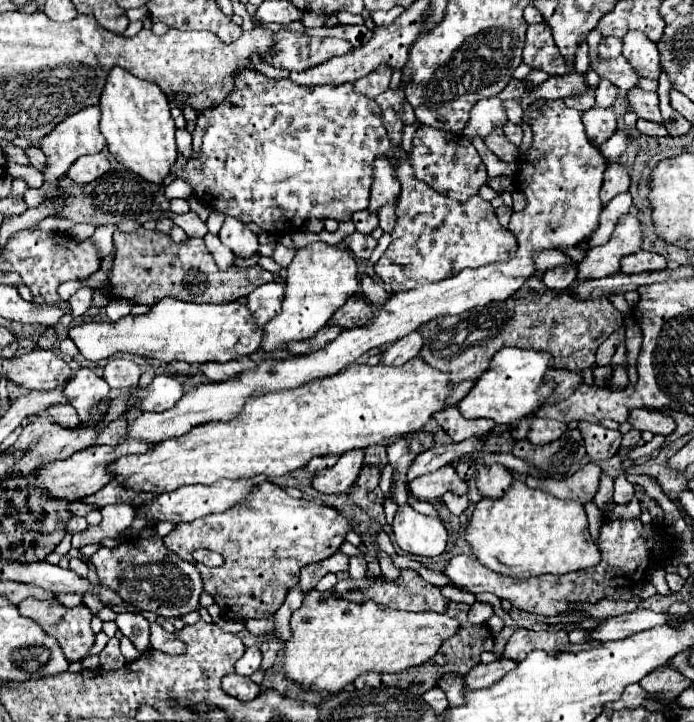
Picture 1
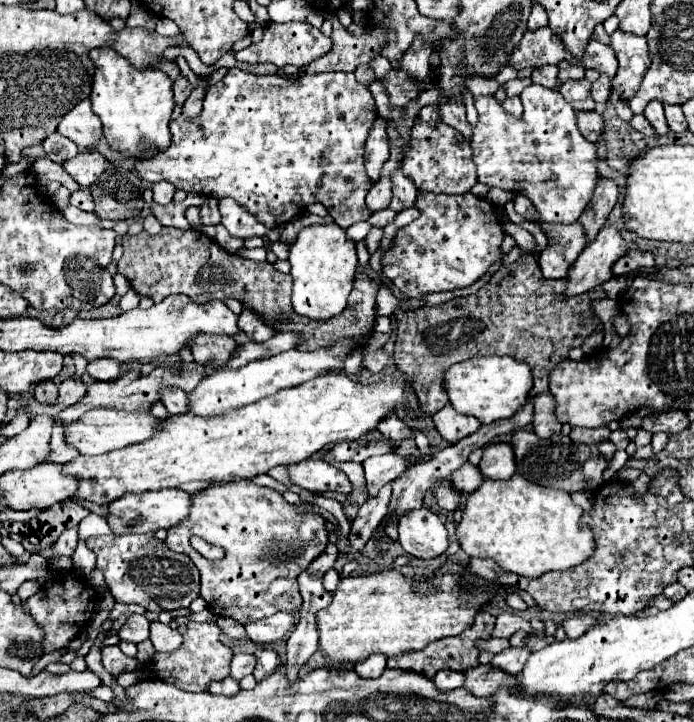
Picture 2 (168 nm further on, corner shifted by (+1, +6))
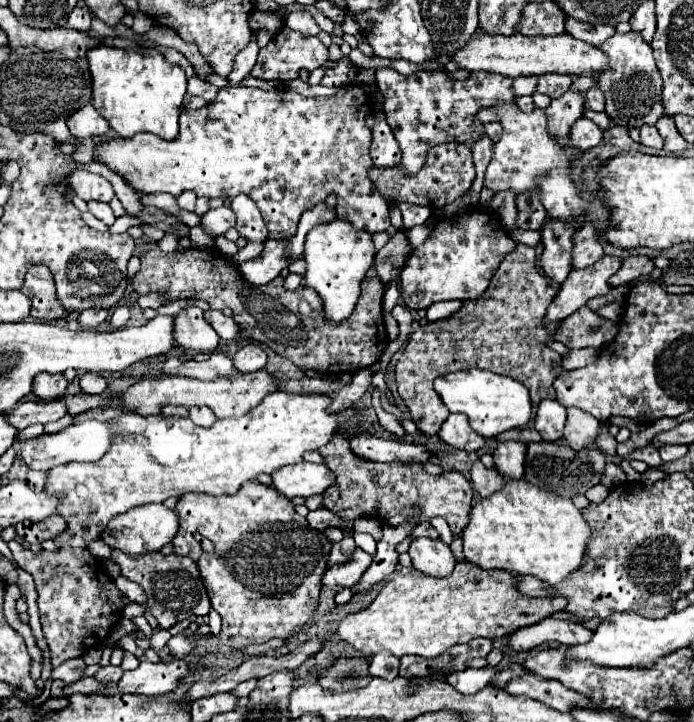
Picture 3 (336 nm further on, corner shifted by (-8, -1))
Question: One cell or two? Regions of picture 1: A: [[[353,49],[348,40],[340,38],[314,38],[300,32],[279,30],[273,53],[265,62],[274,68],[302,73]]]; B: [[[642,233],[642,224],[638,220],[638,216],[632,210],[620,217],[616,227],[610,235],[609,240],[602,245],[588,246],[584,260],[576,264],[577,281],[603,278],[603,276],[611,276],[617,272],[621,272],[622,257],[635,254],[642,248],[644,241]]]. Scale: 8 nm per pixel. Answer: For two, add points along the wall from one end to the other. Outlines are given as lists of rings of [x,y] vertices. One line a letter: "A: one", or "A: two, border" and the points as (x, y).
A: one
B: one

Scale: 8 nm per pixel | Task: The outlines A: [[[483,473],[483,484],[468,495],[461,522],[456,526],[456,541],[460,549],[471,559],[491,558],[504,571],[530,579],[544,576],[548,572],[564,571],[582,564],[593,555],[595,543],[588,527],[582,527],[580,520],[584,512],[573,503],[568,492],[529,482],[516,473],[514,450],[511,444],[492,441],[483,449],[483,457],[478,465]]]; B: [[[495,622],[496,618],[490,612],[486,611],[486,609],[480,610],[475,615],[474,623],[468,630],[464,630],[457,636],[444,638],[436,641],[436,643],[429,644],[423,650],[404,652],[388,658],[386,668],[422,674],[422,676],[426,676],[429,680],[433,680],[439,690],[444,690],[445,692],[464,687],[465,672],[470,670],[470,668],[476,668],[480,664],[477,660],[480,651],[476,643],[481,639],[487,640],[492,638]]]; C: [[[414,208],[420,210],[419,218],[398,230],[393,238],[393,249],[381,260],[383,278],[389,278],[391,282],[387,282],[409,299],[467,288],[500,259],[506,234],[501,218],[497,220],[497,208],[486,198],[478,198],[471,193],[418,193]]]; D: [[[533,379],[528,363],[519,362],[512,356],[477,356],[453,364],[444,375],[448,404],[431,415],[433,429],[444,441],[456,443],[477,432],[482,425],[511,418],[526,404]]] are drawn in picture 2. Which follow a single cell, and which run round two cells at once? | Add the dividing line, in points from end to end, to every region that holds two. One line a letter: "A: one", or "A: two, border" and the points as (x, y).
A: two, border (515, 472), (507, 479), (484, 479)
B: two, border (464, 673), (461, 670), (443, 668), (433, 679)
C: one
D: two, border (448, 403), (458, 412), (472, 415), (481, 425)

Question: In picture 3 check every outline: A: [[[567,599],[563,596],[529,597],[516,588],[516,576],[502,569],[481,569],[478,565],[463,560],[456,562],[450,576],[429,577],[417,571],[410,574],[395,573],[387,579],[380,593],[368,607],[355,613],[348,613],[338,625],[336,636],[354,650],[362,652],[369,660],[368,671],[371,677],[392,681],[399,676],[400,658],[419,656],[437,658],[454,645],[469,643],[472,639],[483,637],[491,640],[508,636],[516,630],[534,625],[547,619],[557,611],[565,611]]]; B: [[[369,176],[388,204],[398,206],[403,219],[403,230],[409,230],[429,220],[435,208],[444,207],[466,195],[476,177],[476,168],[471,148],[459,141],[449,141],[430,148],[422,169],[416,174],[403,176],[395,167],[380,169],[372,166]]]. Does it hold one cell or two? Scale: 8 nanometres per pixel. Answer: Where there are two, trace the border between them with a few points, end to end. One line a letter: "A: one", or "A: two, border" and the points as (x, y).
A: two, border (399, 658), (388, 650), (379, 650), (368, 659)
B: two, border (398, 205), (400, 202), (407, 201), (426, 205), (431, 210)

